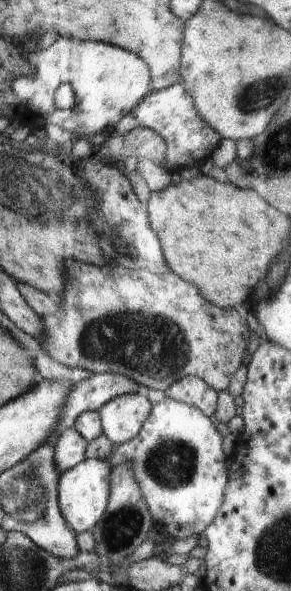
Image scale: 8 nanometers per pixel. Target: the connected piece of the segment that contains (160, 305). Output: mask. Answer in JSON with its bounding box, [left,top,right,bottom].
[41,261,249,392]

